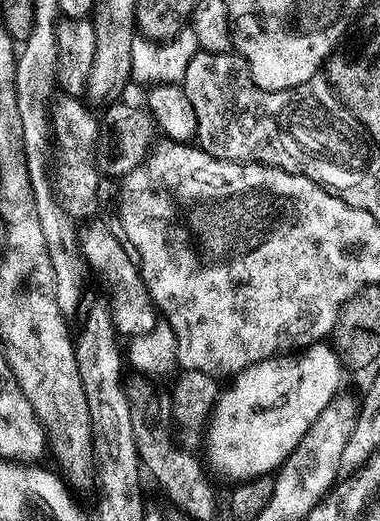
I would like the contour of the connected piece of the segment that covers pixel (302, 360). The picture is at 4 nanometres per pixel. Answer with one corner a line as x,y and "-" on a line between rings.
325,341
315,342
301,352
290,352
285,356
266,358
235,374
230,386
221,391
214,412
210,415
210,458
233,480
247,480
262,475
273,475
283,465
289,454
300,444
308,428
326,410
331,409
338,385
342,382
344,367
338,358
338,351

